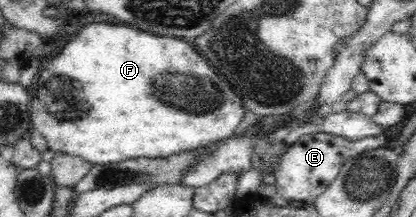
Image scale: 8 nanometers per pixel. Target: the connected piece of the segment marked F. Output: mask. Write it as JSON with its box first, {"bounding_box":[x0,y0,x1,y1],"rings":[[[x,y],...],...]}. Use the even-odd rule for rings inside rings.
{"bounding_box":[28,23,249,165],"rings":[[[110,23],[87,24],[87,26],[80,28],[75,38],[69,40],[49,62],[45,62],[45,66],[40,69],[28,91],[31,95],[29,110],[33,128],[45,137],[48,149],[53,153],[63,152],[79,156],[91,165],[110,164],[131,158],[169,158],[173,154],[201,150],[201,148],[210,147],[212,144],[217,144],[235,135],[241,128],[242,122],[247,120],[249,116],[244,102],[233,92],[233,88],[185,40],[179,40],[173,36],[149,34],[149,32],[137,30],[133,26],[125,26],[125,23],[117,25]]]}

